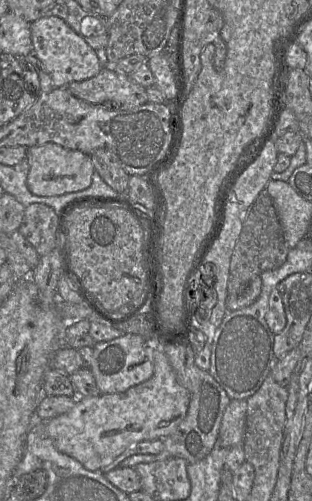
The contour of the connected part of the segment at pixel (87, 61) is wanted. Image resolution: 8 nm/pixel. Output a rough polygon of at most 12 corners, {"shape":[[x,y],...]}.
{"shape":[[63,19],[30,24],[54,88],[99,74],[94,50]]}

